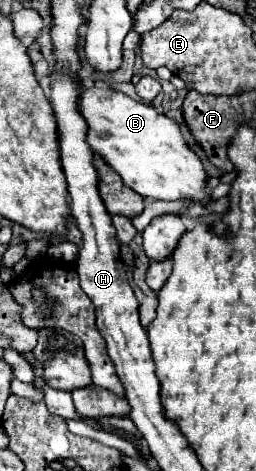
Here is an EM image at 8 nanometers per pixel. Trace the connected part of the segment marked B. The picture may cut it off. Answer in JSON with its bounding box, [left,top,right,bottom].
[79,85,211,205]

